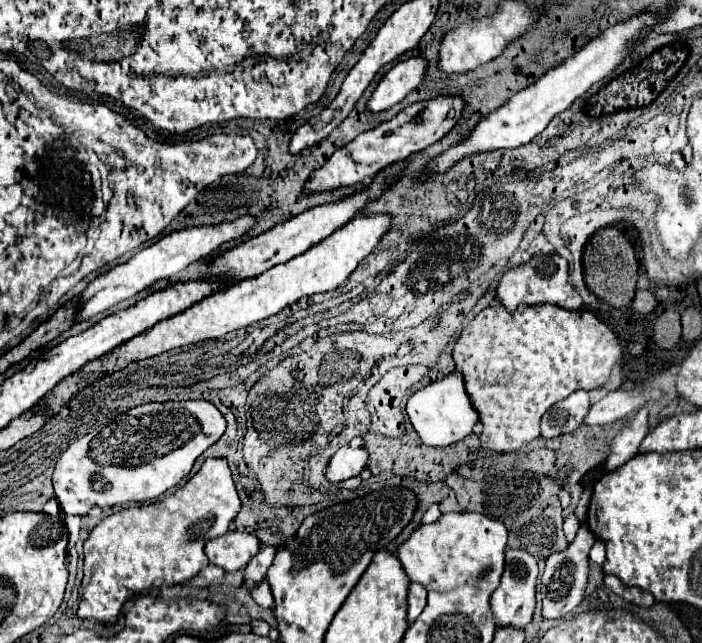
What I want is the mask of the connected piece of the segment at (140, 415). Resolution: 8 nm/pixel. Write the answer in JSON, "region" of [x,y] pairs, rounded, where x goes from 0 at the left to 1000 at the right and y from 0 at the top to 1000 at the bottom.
{"region":[[[236,624],[188,633],[179,642],[168,645],[162,655],[157,655],[151,664],[114,680],[85,708],[74,739],[77,770],[94,801],[123,801],[131,788],[160,788],[185,779],[194,782],[219,776],[254,754],[271,736],[282,708],[319,677],[319,667],[322,652],[296,624]]]}

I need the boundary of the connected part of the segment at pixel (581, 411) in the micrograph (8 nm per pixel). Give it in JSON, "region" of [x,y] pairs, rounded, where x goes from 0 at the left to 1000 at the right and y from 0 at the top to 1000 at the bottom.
{"region":[[[821,608],[806,621],[789,627],[789,633],[783,633],[783,639],[778,639],[772,649],[772,680],[786,683],[823,667],[838,636],[840,624],[835,608]]]}

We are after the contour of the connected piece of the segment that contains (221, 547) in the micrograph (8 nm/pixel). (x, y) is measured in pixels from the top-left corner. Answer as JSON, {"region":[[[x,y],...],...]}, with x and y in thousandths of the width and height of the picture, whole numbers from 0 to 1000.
{"region":[[[325,826],[308,838],[299,838],[291,851],[299,876],[316,882],[319,888],[348,885],[350,876],[368,860],[368,854],[368,835],[345,826]]]}

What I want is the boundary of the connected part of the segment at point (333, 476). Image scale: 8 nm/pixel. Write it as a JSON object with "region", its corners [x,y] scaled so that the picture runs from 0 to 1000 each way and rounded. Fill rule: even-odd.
{"region":[[[490,692],[473,708],[473,714],[464,726],[464,745],[481,751],[481,748],[507,742],[521,726],[521,720],[524,720],[524,705],[519,695],[501,698],[501,695]]]}

